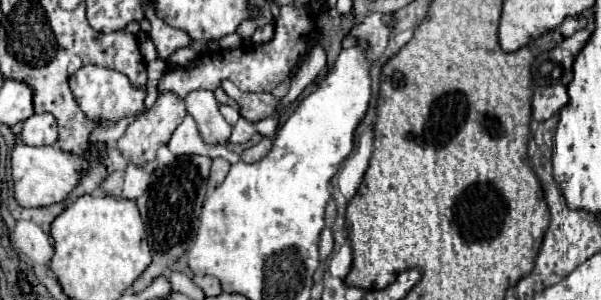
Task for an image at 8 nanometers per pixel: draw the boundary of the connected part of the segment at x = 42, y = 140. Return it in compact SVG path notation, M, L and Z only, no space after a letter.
M51 113L31 115L23 121L21 141L27 145L55 145L57 143L57 123Z

